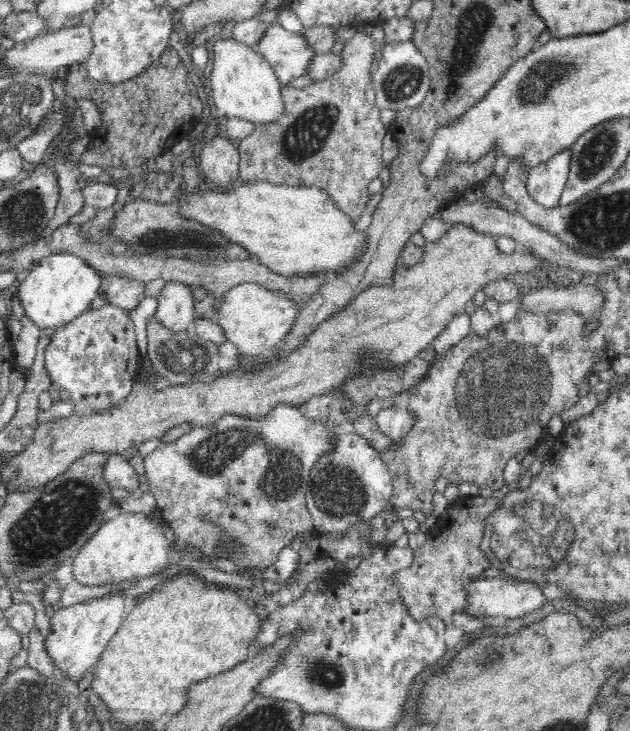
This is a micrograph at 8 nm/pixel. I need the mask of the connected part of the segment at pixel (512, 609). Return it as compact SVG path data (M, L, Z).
M489 574L478 580L468 580L465 591L467 605L465 612L473 618L518 618L526 614L536 614L545 604L547 598L542 590L529 584L529 582L515 582L515 578L492 578Z

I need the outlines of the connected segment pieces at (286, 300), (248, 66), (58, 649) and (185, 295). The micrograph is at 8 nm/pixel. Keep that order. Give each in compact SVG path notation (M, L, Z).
M240 283L225 291L216 302L214 320L242 355L254 356L284 340L299 311L295 302L283 292L266 290L260 284Z
M220 38L214 42L214 62L210 72L213 100L220 115L260 123L275 121L283 113L281 83L271 64L258 50L252 50L236 38Z
M114 591L100 598L94 598L87 602L68 605L64 608L59 605L49 620L51 629L46 636L46 652L52 660L52 664L61 670L61 674L67 680L79 683L86 672L94 669L100 660L100 655L108 646L108 641L120 626L125 617L124 596L121 591Z
M166 281L156 298L158 307L154 317L160 320L166 329L180 333L192 328L196 309L190 285L178 281Z

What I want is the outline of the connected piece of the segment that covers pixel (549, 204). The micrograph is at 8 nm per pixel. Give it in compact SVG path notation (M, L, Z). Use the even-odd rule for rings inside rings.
M571 147L528 170L525 187L534 202L548 209L559 205L567 183L570 161Z

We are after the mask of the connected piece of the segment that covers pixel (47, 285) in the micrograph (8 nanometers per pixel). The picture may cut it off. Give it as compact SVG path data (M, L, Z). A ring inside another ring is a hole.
M70 252L48 253L42 257L17 287L14 297L22 302L25 316L41 329L51 333L66 322L80 316L98 296L101 285L101 272L92 268L85 260Z

